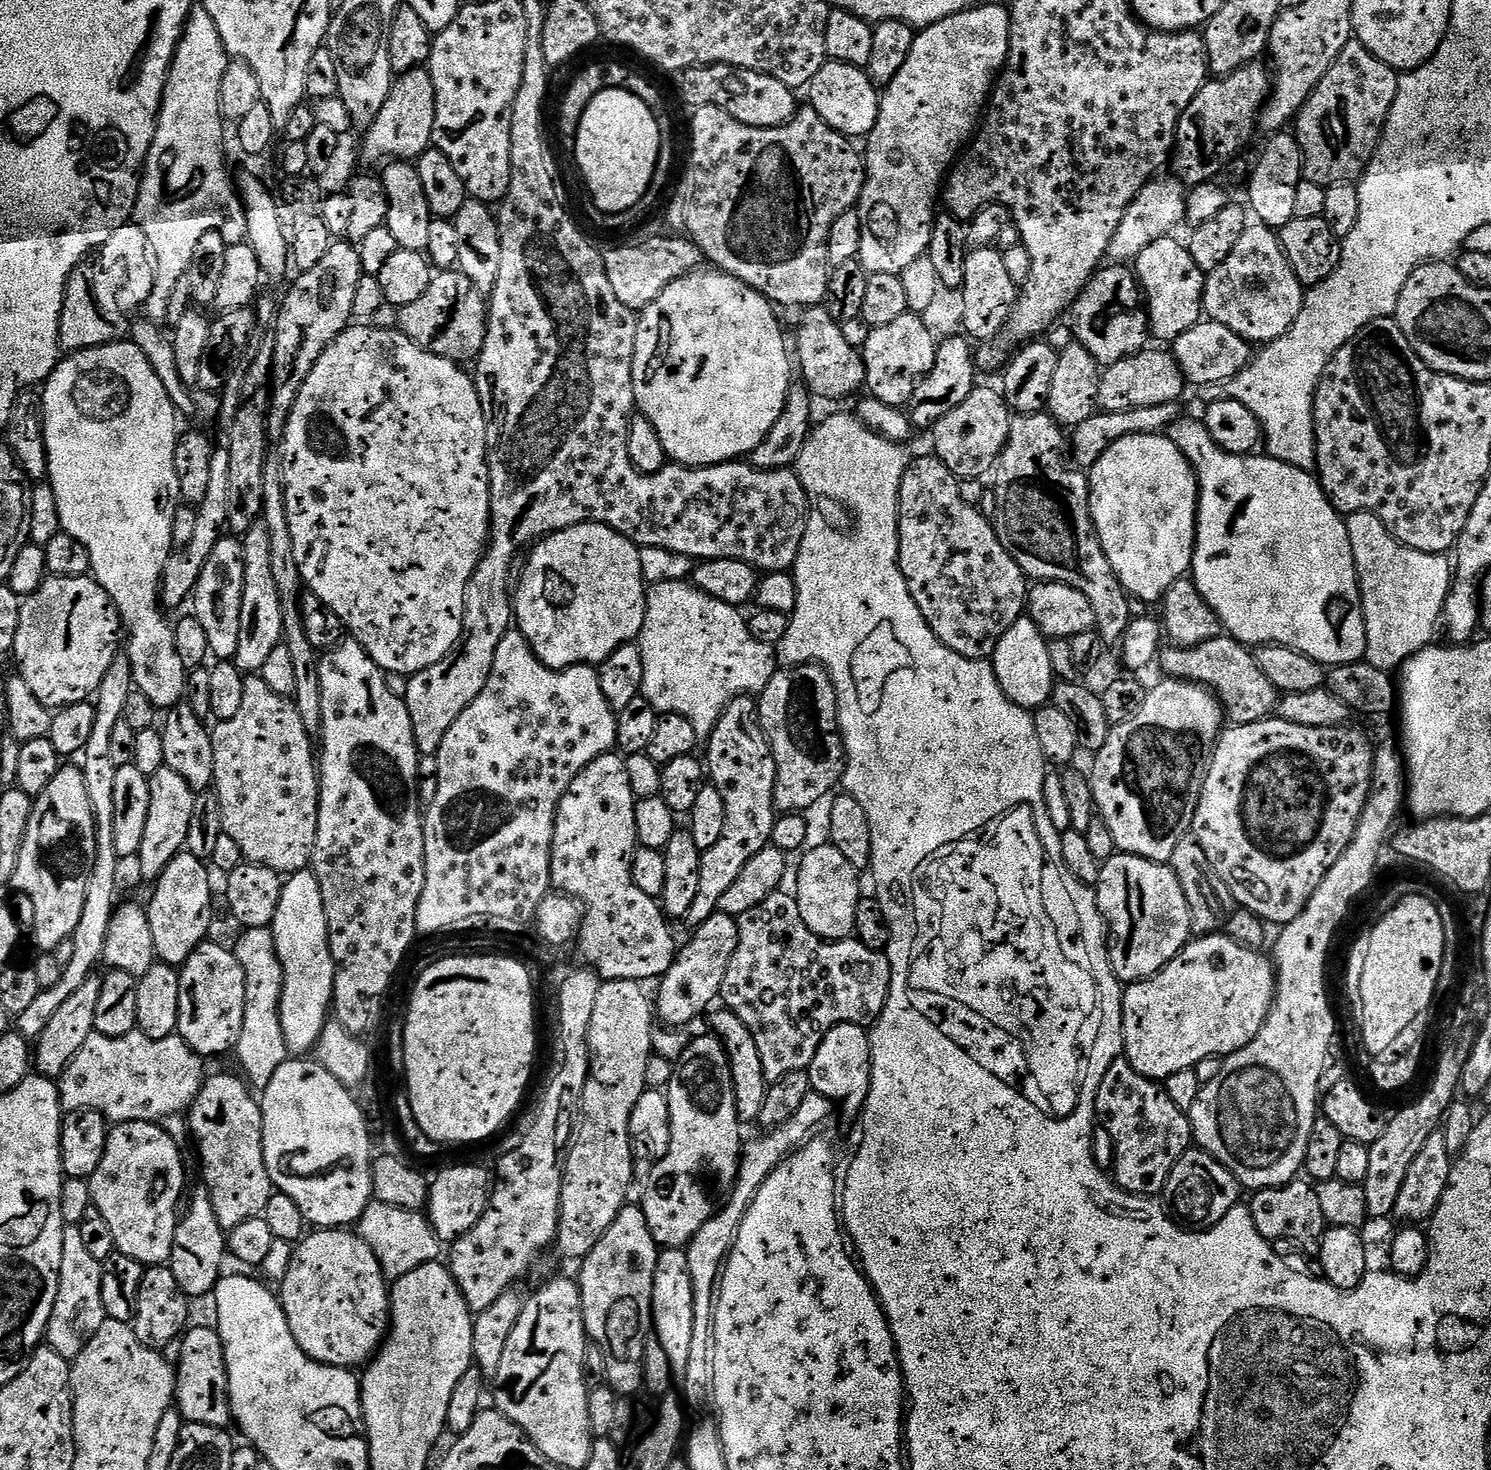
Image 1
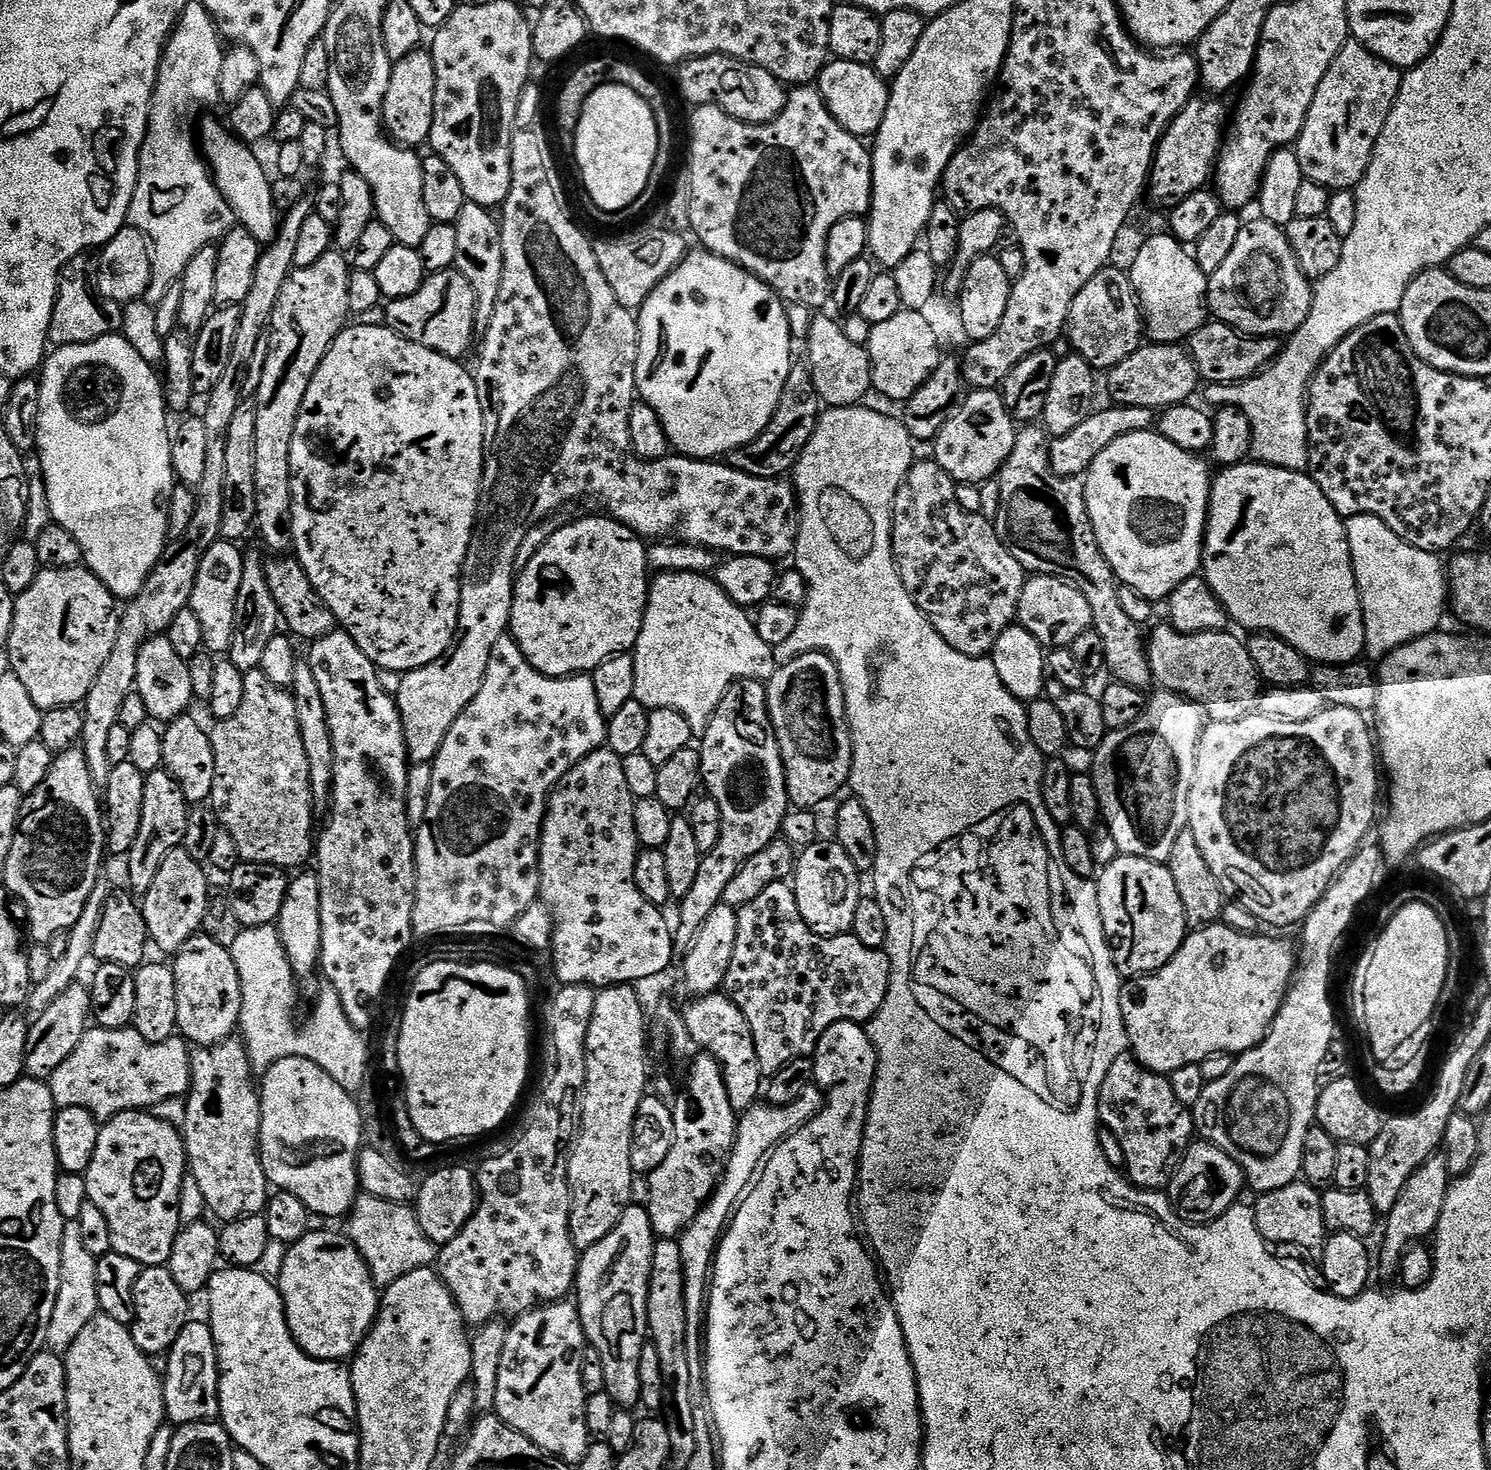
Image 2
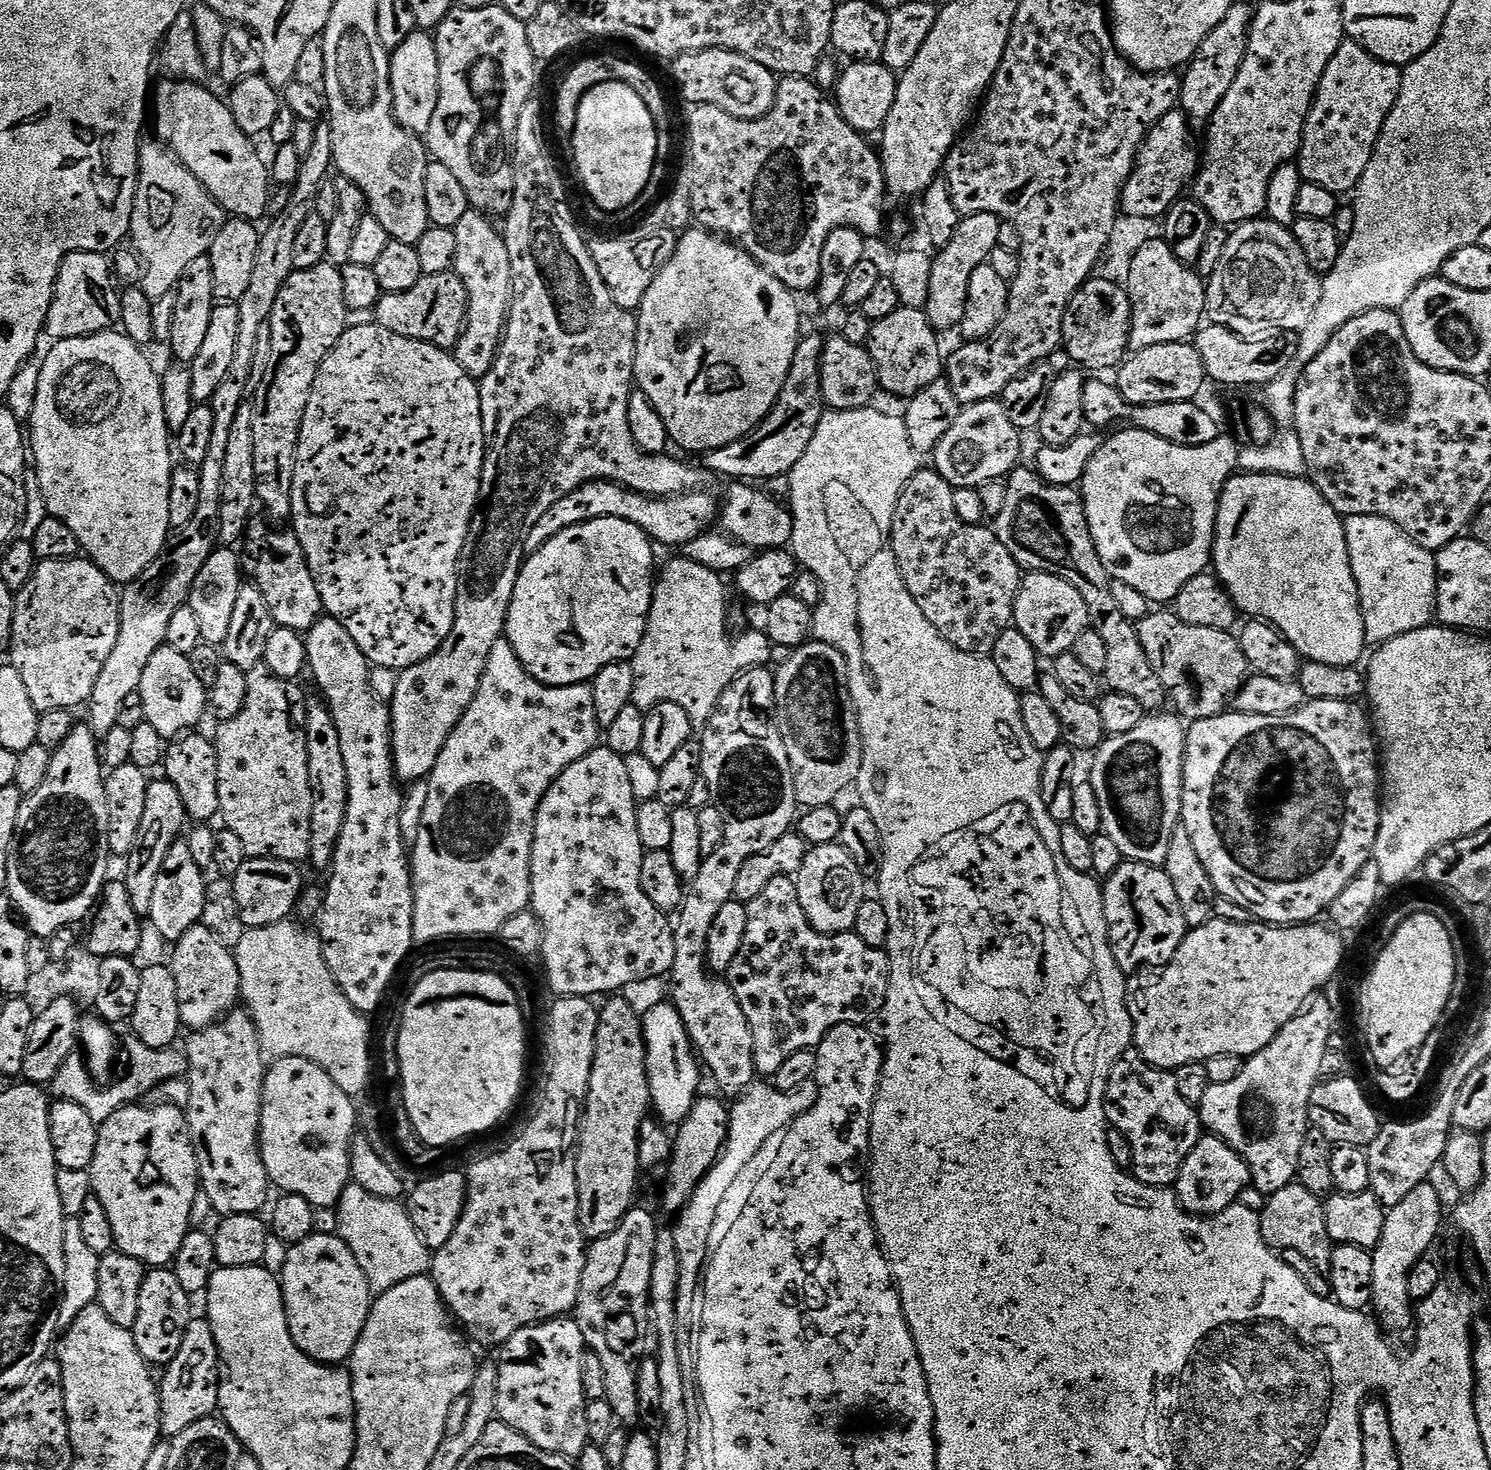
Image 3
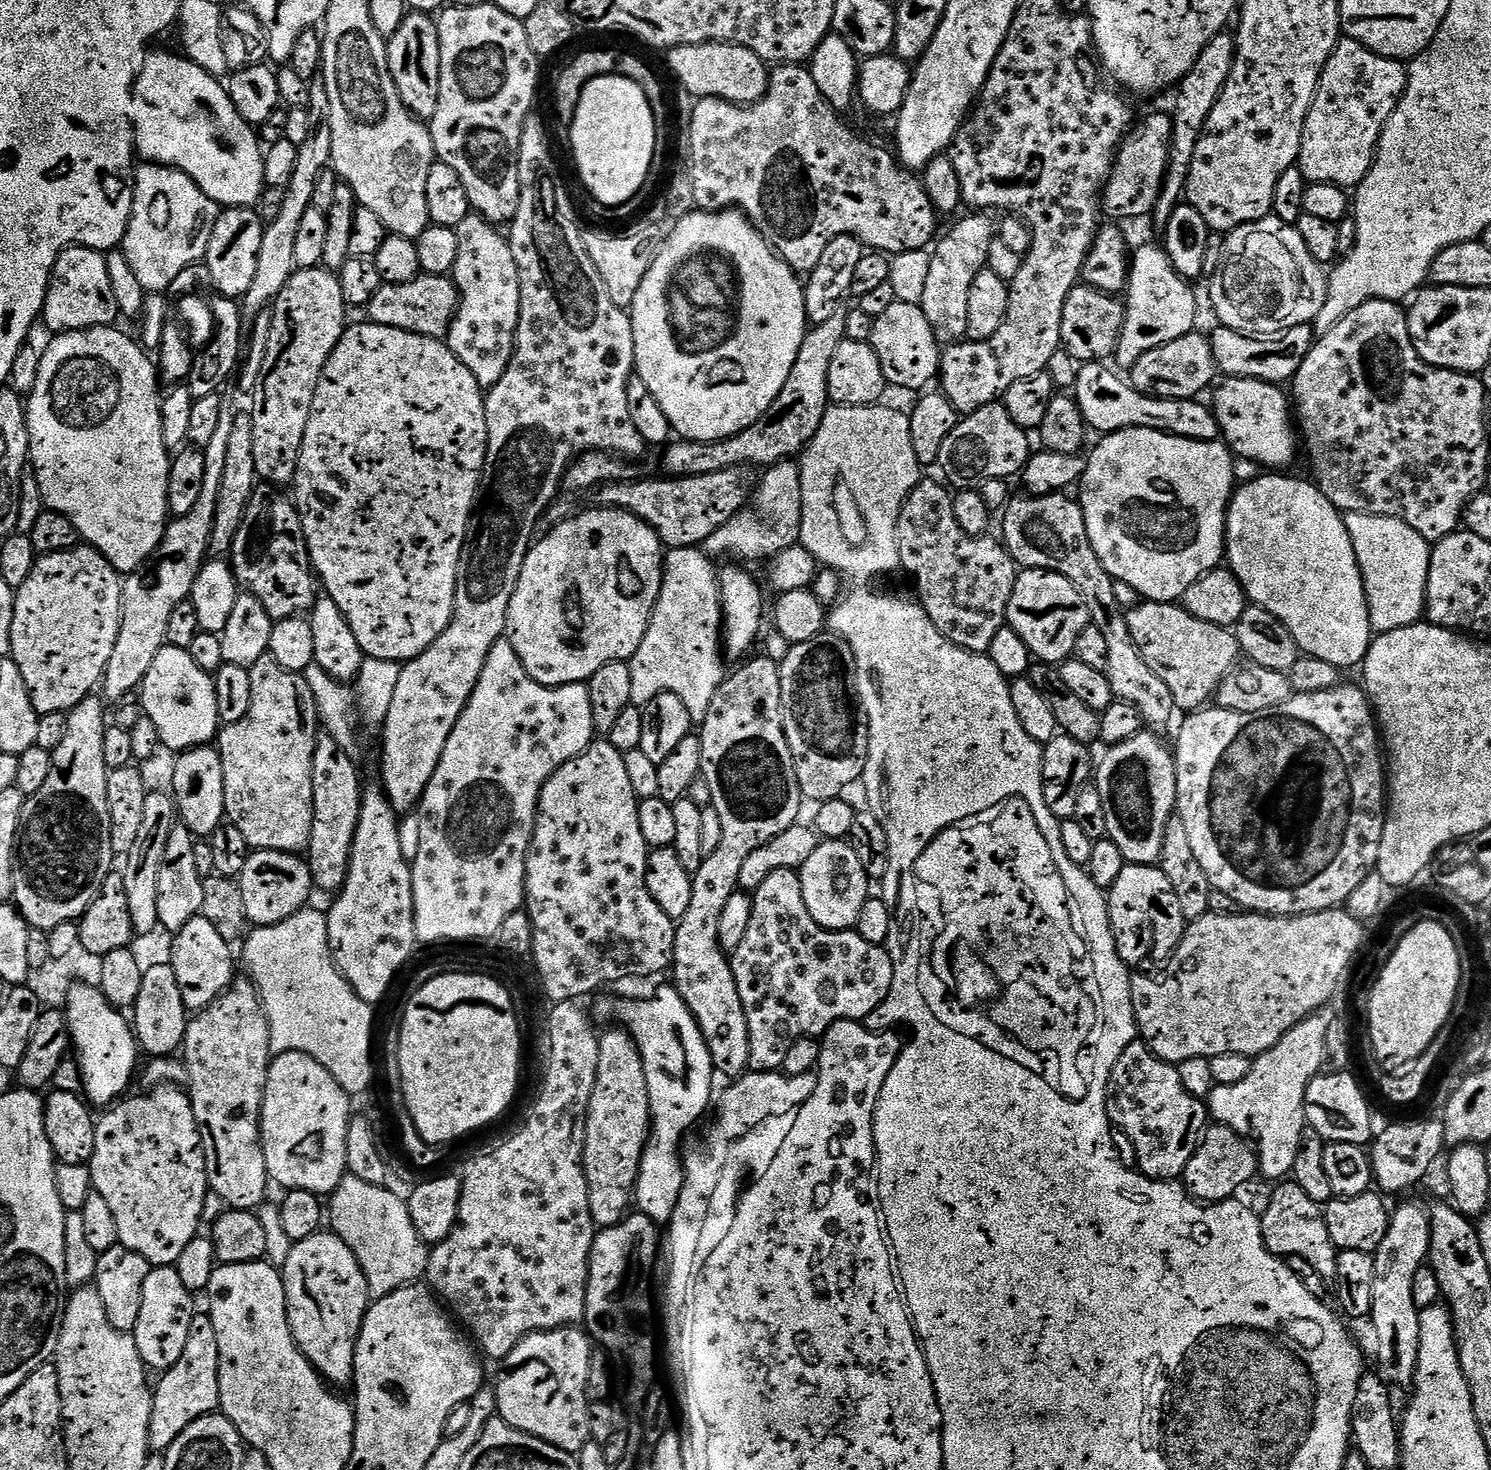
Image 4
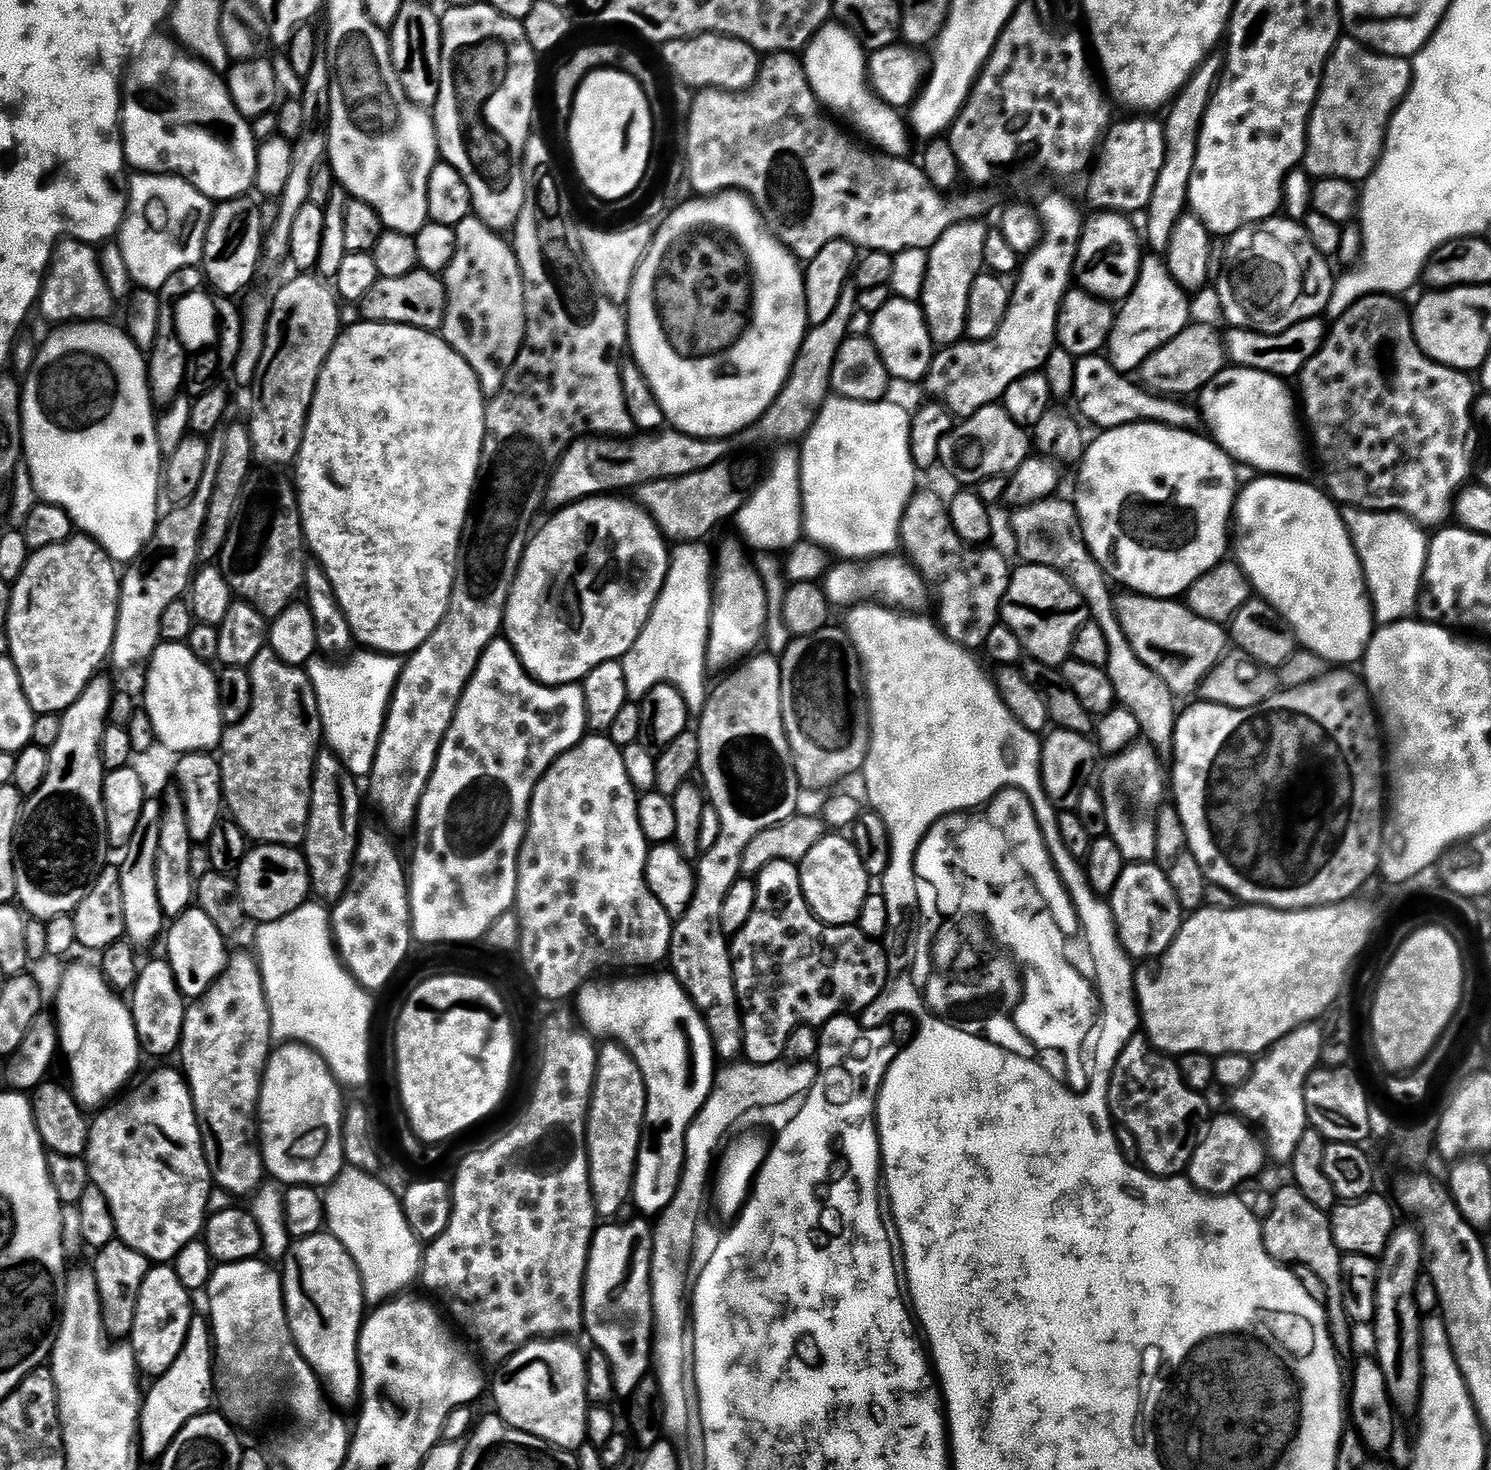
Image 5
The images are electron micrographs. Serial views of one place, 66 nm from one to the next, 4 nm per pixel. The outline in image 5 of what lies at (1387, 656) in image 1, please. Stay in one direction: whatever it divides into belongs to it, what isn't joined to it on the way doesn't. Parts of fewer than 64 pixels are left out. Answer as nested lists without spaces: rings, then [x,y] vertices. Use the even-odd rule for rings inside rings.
[[[1345,507],[1342,515],[1364,568],[1375,623],[1387,626],[1409,619],[1417,611],[1424,583],[1429,533],[1424,533],[1427,531],[1421,525],[1401,512],[1364,512],[1360,508]]]

